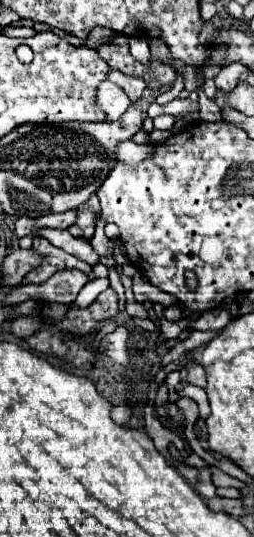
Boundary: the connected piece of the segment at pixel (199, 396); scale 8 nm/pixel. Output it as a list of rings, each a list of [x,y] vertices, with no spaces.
[[[181,371],[180,376],[181,382],[184,384],[183,388],[179,392],[180,396],[187,396],[195,400],[199,405],[199,417],[205,420],[210,414],[210,407],[206,392],[200,387],[186,383],[186,378],[182,381]]]

